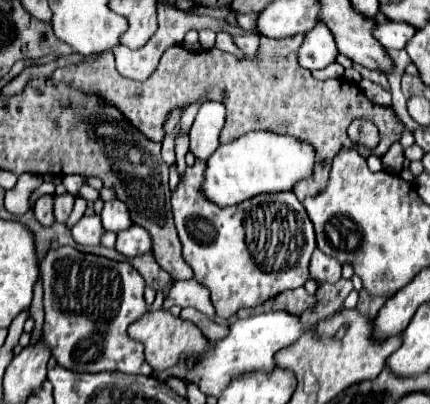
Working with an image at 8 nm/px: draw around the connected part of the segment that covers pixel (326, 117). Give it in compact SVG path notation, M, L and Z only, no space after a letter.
M296 34L276 42L260 38L258 54L254 58L242 60L218 48L204 50L200 54L188 54L180 46L172 46L162 54L156 72L144 82L122 78L114 66L112 52L104 50L102 54L98 54L96 60L58 68L52 78L68 82L70 86L82 90L94 90L102 98L108 98L108 102L118 106L122 114L154 142L164 140L164 124L172 110L186 108L198 102L204 94L208 100L222 102L226 106L226 122L220 132L220 142L234 142L236 138L252 130L270 130L304 140L316 152L312 174L296 182L292 188L292 192L300 200L304 200L324 190L332 158L342 148L352 148L352 140L348 138L346 128L354 118L368 118L380 130L380 144L374 150L364 148L364 158L368 158L370 154L384 156L386 150L396 140L400 140L402 122L392 108L372 104L352 82L344 78L318 82L312 78L310 70L302 70L300 66L296 66L296 50L300 48L300 38L304 36Z

